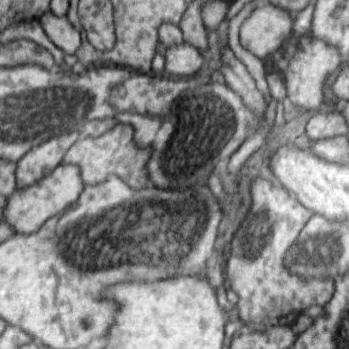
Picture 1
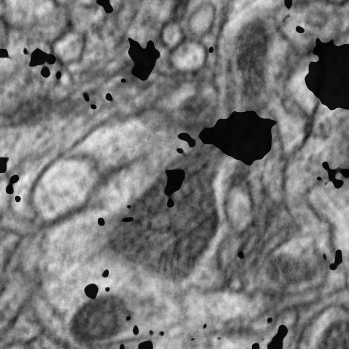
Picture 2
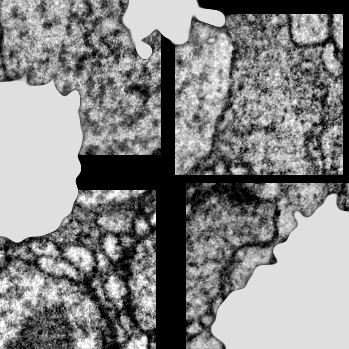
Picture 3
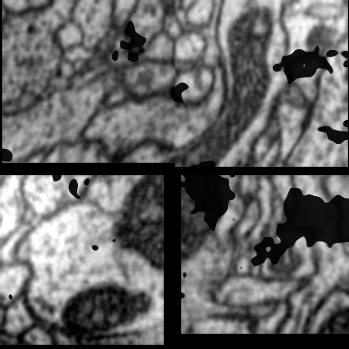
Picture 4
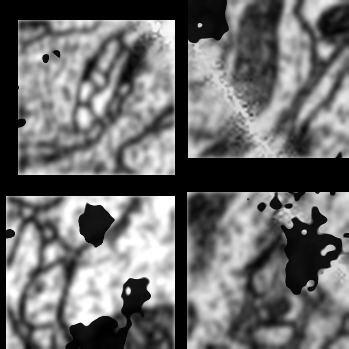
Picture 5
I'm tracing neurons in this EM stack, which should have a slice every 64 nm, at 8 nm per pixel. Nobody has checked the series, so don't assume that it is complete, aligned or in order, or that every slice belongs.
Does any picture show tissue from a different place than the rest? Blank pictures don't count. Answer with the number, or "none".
3

